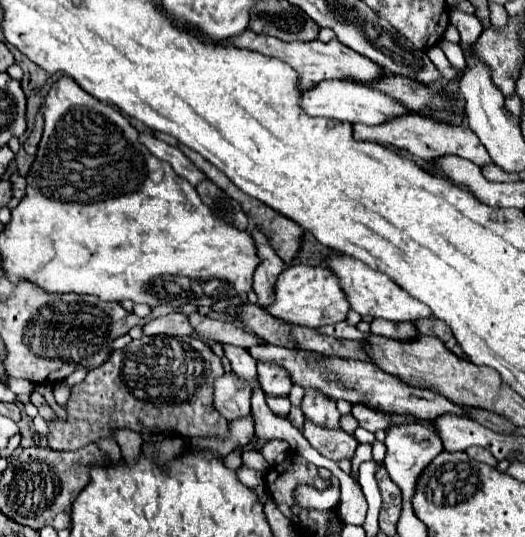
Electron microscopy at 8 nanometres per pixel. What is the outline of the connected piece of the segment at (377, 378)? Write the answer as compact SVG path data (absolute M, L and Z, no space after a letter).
M272 344L252 346L250 354L258 362L274 362L274 364L282 366L292 376L294 384L298 384L302 388L316 388L316 390L328 394L334 400L346 398L348 402L354 404L354 402L360 402L360 400L366 398L370 402L370 406L376 406L376 408L382 408L382 410L396 410L396 412L406 410L406 412L416 414L422 420L436 420L436 418L446 416L446 414L468 416L464 408L450 402L448 398L440 396L438 392L404 384L404 382L400 382L400 378L386 374L384 370L380 370L374 364L352 362L352 360L342 360L342 358L324 358L324 356L318 356L318 354L296 352L296 350L288 350L288 348L272 346Z

